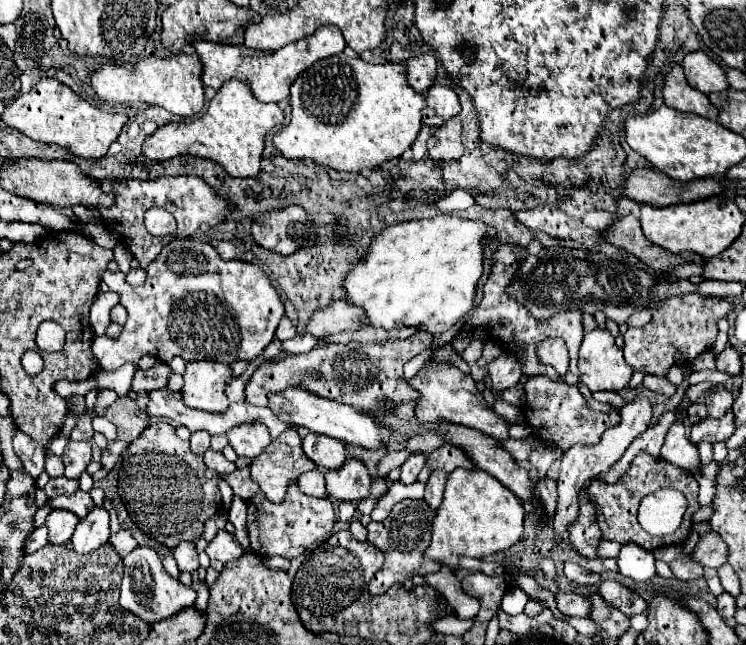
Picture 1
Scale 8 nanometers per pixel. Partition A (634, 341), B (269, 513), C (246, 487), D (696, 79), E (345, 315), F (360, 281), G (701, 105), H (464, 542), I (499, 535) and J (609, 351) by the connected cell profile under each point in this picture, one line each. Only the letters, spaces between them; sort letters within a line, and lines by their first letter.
A
B
C
D
E
F
G
H I
J

